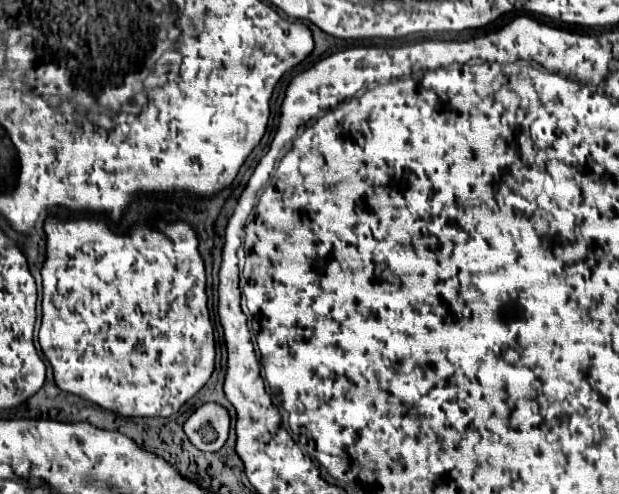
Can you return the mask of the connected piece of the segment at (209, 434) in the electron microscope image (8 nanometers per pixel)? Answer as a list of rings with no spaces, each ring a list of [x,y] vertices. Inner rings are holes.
[[[202,404],[186,422],[188,440],[202,452],[218,452],[228,440],[230,416],[220,404]]]

